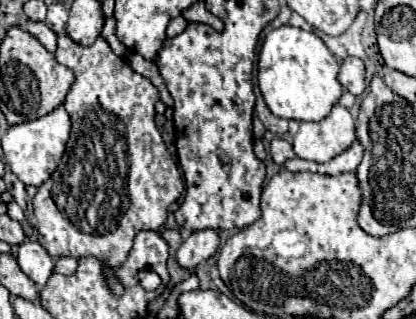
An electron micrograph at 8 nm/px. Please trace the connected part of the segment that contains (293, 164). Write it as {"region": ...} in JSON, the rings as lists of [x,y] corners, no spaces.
{"region":[[[293,157],[285,163],[285,169],[289,171],[313,171],[313,161],[305,161],[305,159],[299,159],[299,157]]]}

